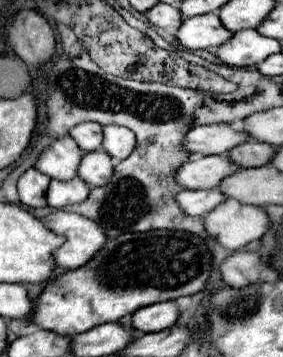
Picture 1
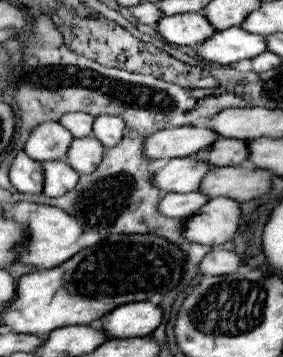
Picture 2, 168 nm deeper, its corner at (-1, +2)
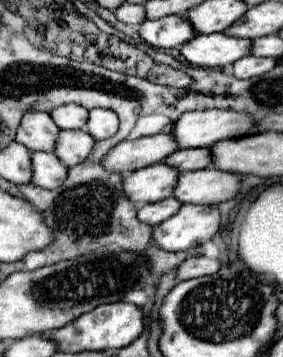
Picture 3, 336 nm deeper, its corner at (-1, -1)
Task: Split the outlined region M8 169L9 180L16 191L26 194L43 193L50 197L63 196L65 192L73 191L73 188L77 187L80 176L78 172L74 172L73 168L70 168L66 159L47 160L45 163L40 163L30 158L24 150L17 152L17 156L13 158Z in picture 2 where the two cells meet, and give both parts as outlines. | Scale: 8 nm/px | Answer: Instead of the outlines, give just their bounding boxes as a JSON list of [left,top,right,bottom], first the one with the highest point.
[[8,150,43,194],[43,159,80,196]]

